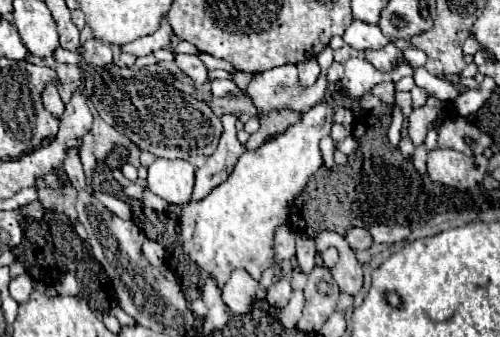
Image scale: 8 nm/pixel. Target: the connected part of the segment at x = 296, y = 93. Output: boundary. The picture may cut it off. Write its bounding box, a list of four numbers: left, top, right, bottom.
[244,47,334,116]

